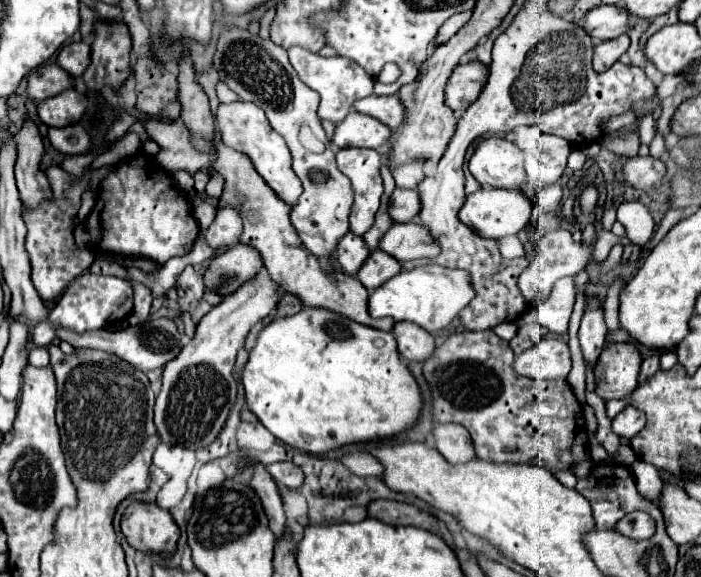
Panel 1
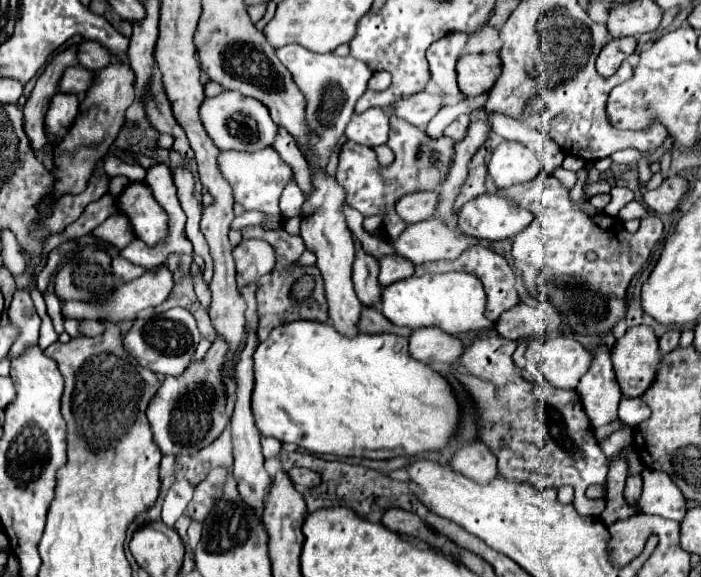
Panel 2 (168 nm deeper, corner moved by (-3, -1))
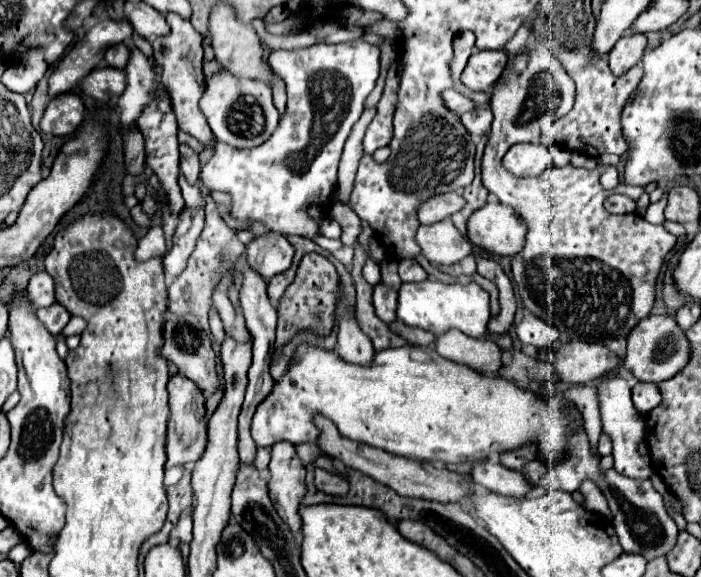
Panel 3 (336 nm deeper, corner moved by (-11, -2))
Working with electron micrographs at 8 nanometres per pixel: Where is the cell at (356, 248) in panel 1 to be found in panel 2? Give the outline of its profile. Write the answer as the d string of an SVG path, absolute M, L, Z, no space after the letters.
M364 249L356 251L356 261L354 261L354 289L362 305L374 307L382 301L382 285L378 283L378 261L368 255Z

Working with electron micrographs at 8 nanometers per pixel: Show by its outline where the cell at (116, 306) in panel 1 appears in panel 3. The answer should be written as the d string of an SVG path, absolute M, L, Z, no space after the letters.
M152 226L148 234L138 242L138 248L134 252L136 262L146 262L152 258L164 258L168 252L168 246L164 242L164 234L160 226Z

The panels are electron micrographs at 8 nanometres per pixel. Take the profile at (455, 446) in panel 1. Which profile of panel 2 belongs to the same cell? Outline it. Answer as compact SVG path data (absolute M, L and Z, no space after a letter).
M484 443L464 445L450 461L450 467L480 485L490 483L498 477L496 455Z

